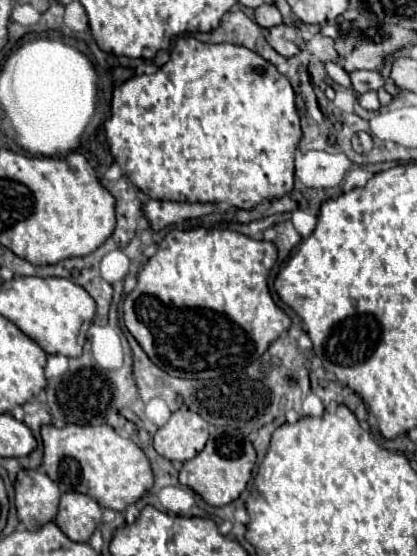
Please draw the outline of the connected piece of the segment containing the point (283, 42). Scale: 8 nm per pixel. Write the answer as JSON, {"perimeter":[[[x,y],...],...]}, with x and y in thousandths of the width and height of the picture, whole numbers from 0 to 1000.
{"perimeter":[[[681,41],[647,49],[638,74],[657,92],[667,92],[681,103],[710,99],[719,92],[719,81],[724,81],[724,67],[719,67],[715,49],[691,49]]]}

